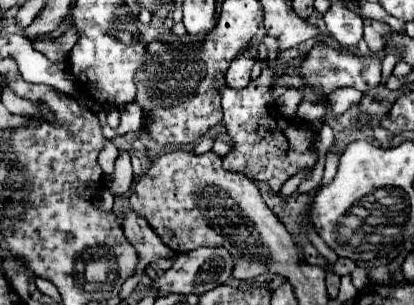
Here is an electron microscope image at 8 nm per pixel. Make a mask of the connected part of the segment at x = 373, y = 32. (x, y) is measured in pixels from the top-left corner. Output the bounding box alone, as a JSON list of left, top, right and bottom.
[364,20,388,52]

